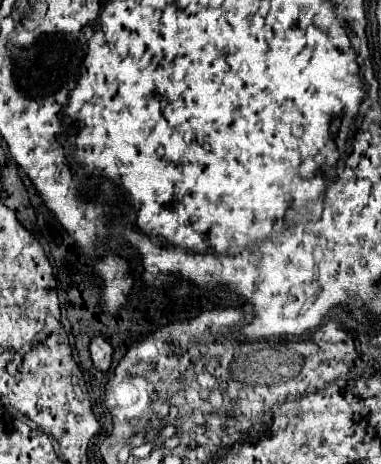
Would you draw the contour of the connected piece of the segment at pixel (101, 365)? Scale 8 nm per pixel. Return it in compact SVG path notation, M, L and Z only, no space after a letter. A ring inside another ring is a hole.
M97 336L97 338L93 338L89 350L91 350L91 360L93 360L95 368L101 372L107 372L111 368L111 356L113 356L111 344L103 336Z

